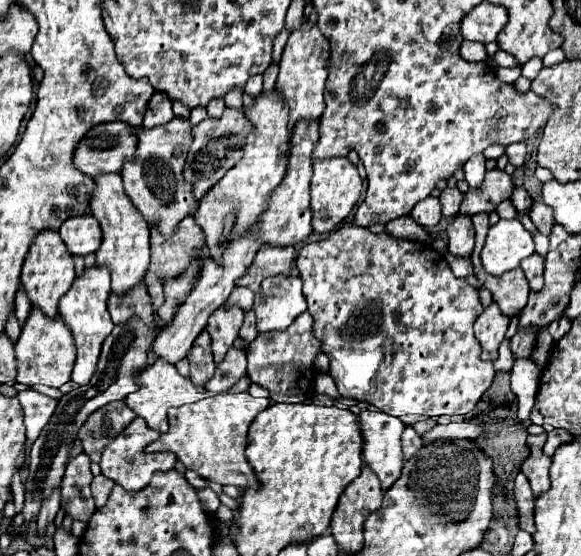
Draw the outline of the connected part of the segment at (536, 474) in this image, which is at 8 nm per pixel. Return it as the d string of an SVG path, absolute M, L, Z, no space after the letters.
M547 434L529 436L527 444L529 444L529 450L531 450L531 456L521 466L521 472L531 482L531 490L533 490L535 496L539 496L539 494L549 490L549 466L551 466L551 458L543 454L545 438L547 438Z

